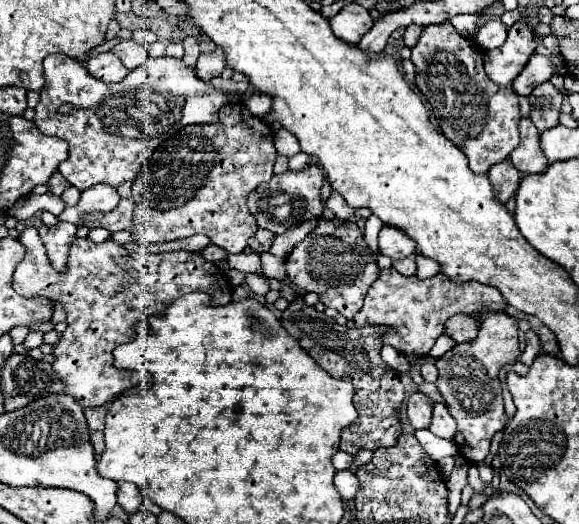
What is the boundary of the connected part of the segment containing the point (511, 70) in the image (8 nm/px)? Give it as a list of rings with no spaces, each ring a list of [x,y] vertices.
[[[518,20],[510,30],[506,42],[484,54],[486,74],[504,88],[512,88],[512,82],[526,66],[528,58],[536,50],[536,40],[530,26],[524,20]]]

